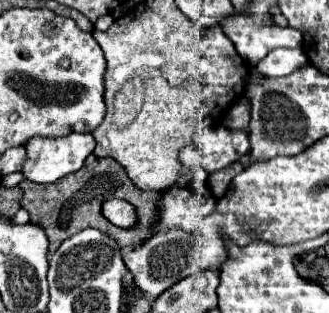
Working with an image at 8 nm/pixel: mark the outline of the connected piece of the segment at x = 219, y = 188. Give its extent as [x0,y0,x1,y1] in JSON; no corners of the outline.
[209,161,243,199]

